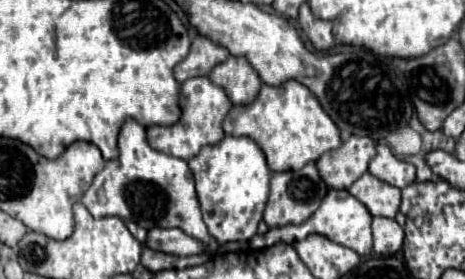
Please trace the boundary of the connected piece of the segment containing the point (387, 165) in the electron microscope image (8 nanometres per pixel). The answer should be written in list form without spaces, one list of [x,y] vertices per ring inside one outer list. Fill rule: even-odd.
[[[378,145],[376,147],[376,157],[370,161],[368,171],[378,177],[384,183],[390,183],[398,189],[404,189],[414,183],[416,179],[416,169],[410,163],[404,163],[392,155],[388,145]]]

